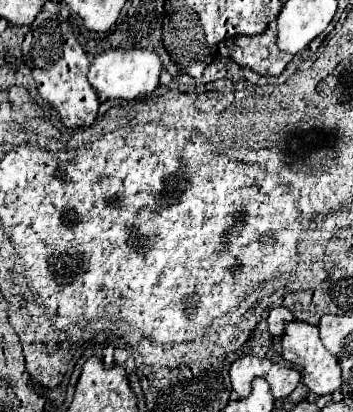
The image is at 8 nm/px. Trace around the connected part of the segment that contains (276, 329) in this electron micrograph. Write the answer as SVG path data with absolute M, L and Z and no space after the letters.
M276 307L270 311L268 315L268 329L272 335L282 335L284 333L284 325L294 321L292 313L286 307Z

